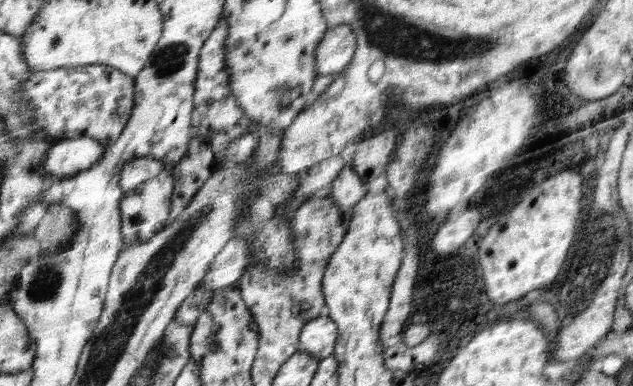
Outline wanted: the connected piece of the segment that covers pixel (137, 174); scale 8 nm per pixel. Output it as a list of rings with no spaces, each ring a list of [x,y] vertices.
[[[153,157],[130,160],[121,172],[121,189],[124,192],[132,190],[145,180],[156,176],[160,171],[168,171],[174,176],[174,179],[178,179],[177,174],[175,174],[176,168],[178,168],[178,164],[174,165],[172,169],[166,169],[166,165],[160,163],[160,161],[156,161]]]

